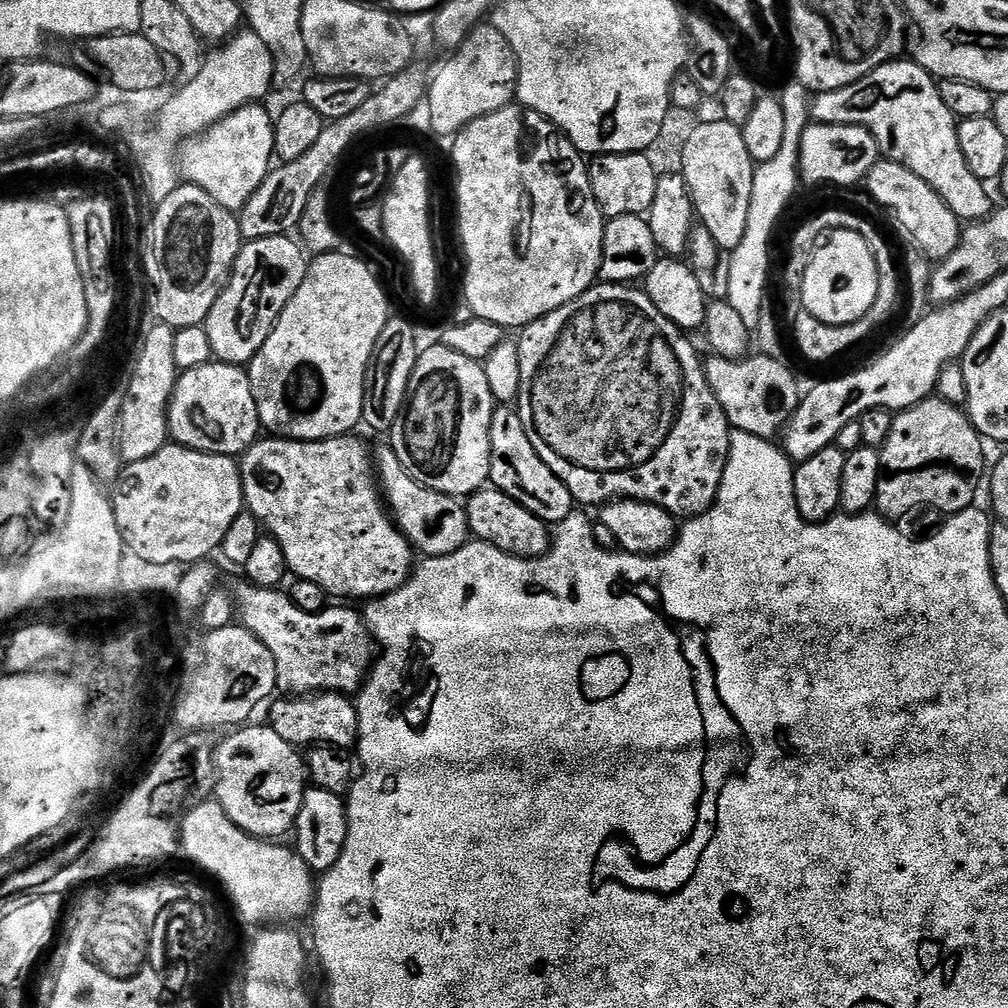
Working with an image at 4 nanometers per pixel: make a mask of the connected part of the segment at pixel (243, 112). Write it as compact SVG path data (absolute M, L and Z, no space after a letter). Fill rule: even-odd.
M260 102L248 103L243 108L234 109L232 113L209 126L200 135L184 140L178 152L179 175L187 183L206 190L206 194L210 194L210 198L214 198L214 202L218 202L218 206L222 206L233 214L240 213L246 206L246 202L250 202L254 190L258 190L258 186L262 186L262 182L267 178L274 164L276 125L273 113L268 113L263 108L264 106Z

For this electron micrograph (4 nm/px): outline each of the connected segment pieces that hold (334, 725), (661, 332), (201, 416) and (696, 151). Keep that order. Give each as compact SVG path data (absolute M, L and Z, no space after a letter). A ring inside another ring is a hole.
M343 692L308 694L303 698L276 698L271 701L268 710L267 727L272 728L274 734L278 734L278 738L282 738L282 742L293 746L304 744L303 746L327 746L345 750L357 747L360 738L360 715L356 713L355 703Z
M597 282L583 292L574 302L566 302L558 310L530 322L518 336L518 358L522 358L522 386L518 411L522 418L522 426L526 426L526 438L534 442L534 450L538 450L538 458L566 482L566 490L570 490L573 501L580 504L596 504L603 506L611 500L641 500L654 506L662 506L677 518L701 516L710 510L716 501L720 483L726 470L728 451L732 445L732 432L722 406L718 406L718 398L714 398L714 390L710 390L710 382L704 373L702 356L687 340L685 333L639 287L627 284L609 284Z
M213 362L194 370L180 372L172 401L168 403L168 431L171 439L183 448L209 452L219 456L239 458L256 443L262 429L258 418L258 402L254 402L254 390L247 371L239 364Z
M717 118L709 124L697 123L686 154L682 154L683 178L692 195L692 206L699 223L714 236L718 246L734 249L746 234L746 218L750 215L750 194L754 190L756 168L746 150L741 125Z

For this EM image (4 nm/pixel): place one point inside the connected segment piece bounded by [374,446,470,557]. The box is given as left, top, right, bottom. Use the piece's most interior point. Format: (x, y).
(436, 524)

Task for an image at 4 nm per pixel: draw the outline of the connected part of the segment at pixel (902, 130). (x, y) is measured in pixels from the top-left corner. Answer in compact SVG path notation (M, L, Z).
M897 58L891 64L878 66L866 78L858 78L850 86L842 86L838 90L815 93L812 104L811 119L818 124L857 124L872 132L880 147L881 153L887 159L906 166L908 170L914 170L920 178L935 190L954 210L954 214L961 222L981 220L983 216L989 216L994 210L994 203L988 197L985 181L980 180L966 166L966 158L962 158L962 146L958 146L957 119L954 113L946 110L946 102L940 97L939 83L918 63L908 58Z

